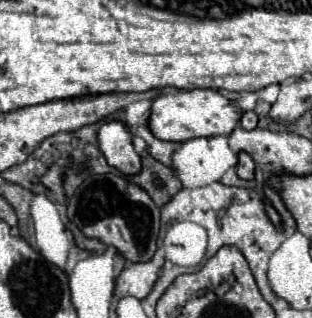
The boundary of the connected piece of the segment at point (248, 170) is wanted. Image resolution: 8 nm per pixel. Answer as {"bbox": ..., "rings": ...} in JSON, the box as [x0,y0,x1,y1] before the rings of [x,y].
{"bbox":[236,151,256,179],"rings":[[[244,151],[238,153],[238,165],[236,165],[236,173],[242,179],[254,179],[254,171],[256,171],[256,163],[252,161],[252,157]]]}

